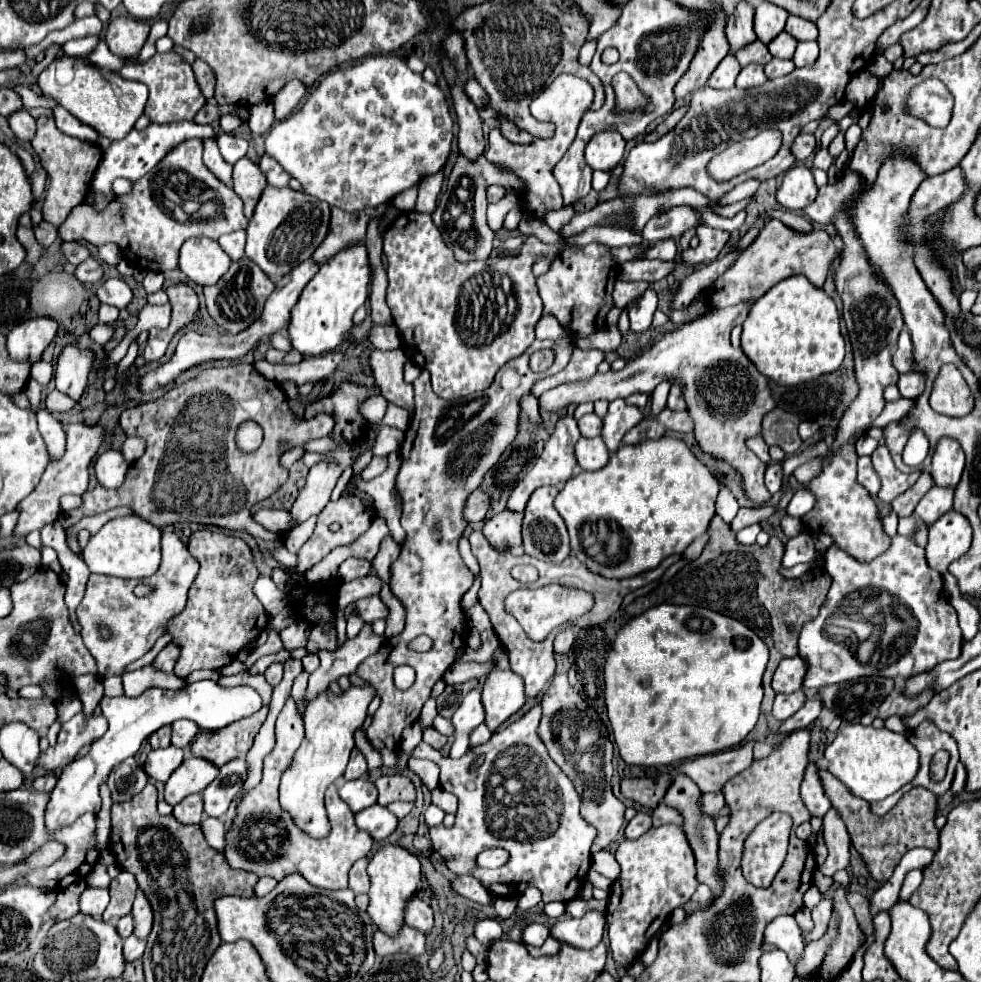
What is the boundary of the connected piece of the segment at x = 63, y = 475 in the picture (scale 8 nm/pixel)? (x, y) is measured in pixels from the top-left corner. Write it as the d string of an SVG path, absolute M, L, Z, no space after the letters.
M80 421L80 423L64 423L62 429L66 433L64 455L60 459L56 459L56 461L50 461L50 465L46 467L46 471L44 471L44 475L40 479L40 485L24 501L20 501L20 505L16 507L18 523L14 527L14 535L20 541L24 541L26 535L32 529L42 529L42 527L59 519L62 514L60 498L63 495L84 495L86 493L88 481L90 481L88 465L94 461L104 437L108 435L106 427L102 427L98 423L86 425L84 421Z

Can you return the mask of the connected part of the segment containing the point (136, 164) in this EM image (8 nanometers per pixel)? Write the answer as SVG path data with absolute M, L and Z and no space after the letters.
M178 121L178 123L164 123L164 125L152 123L144 131L132 129L124 139L112 141L112 145L104 151L104 157L102 157L102 161L100 161L100 165L94 173L92 187L100 193L106 193L108 197L114 197L110 193L112 193L112 181L116 177L126 177L130 181L136 181L136 179L144 177L150 169L154 169L162 161L162 157L172 147L176 147L180 141L188 141L188 139L194 139L194 137L216 139L216 131L212 129L212 125L200 125L200 123L194 123L194 121Z

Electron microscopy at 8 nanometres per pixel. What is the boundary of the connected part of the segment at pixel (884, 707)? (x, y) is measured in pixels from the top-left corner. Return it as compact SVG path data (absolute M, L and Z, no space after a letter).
M896 681L894 691L878 707L880 719L888 719L890 715L904 717L904 713L916 713L916 709L920 709L920 705L926 705L934 697L932 693L920 693L920 697L916 697L916 701L912 701L912 697L904 697L904 693L900 693L900 689L904 689L904 681Z

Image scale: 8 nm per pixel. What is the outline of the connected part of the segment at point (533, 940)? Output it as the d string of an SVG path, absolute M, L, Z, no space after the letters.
M530 923L524 929L524 933L522 933L524 941L530 943L530 945L534 945L534 947L542 947L544 941L548 939L548 935L550 935L550 929L546 925L542 925L542 923Z

